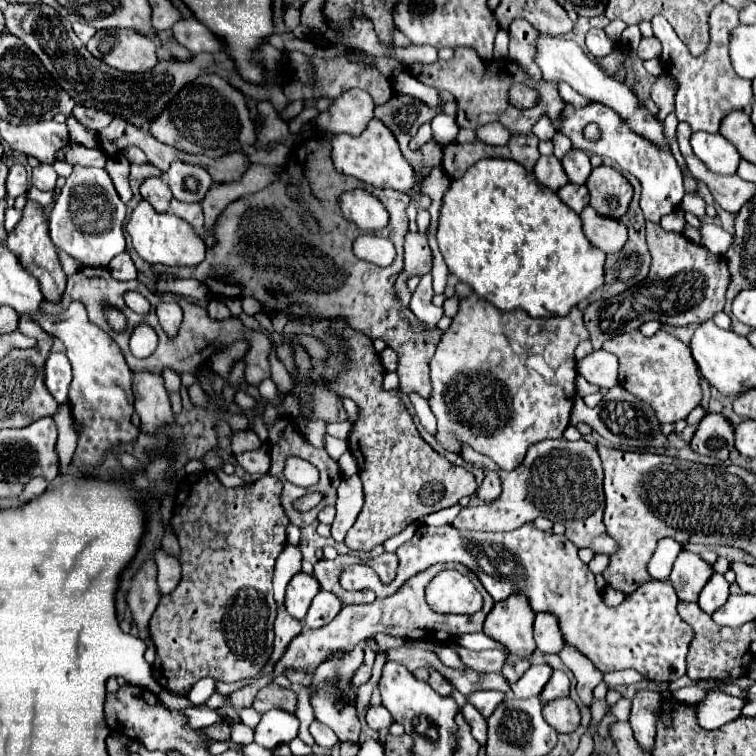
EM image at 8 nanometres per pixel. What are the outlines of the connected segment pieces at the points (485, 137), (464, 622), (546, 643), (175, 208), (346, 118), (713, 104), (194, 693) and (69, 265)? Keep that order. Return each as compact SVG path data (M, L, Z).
M496 121L478 127L474 133L476 133L476 137L478 137L480 141L490 143L490 145L506 145L508 139L510 139L510 131Z
M438 563L438 565L432 565L424 571L420 571L418 575L410 577L394 595L386 597L386 599L376 599L374 603L370 605L344 605L342 611L324 627L320 629L306 629L302 631L286 649L284 657L276 663L274 667L274 673L268 675L268 677L262 677L258 679L254 685L248 685L236 693L230 695L230 703L234 707L250 707L252 701L254 701L254 695L260 687L268 685L272 681L272 677L276 675L282 675L282 671L286 667L292 667L292 669L308 669L308 671L314 671L322 661L324 657L330 653L330 651L336 651L336 649L348 649L352 645L358 645L370 637L374 637L376 633L386 633L386 635L392 635L392 637L402 637L402 639L424 639L424 635L418 635L418 629L424 629L426 633L432 633L432 631L446 631L448 635L428 635L436 641L446 641L446 639L452 639L456 635L462 635L462 633L476 633L476 631L482 631L482 623L486 619L486 615L490 613L490 609L494 607L494 599L490 599L490 595L486 593L484 587L480 587L480 593L484 597L484 605L478 613L472 613L472 615L444 615L444 613L436 613L428 607L426 599L424 599L424 589L426 585L434 579L434 575L438 575L440 571L444 569L458 569L460 573L466 573L470 571L468 567L464 567L462 563Z
M536 615L534 619L534 641L542 653L560 653L562 633L558 631L558 619L554 615Z
M172 199L170 213L174 213L174 215L182 217L184 221L188 221L196 231L202 229L202 225L204 225L204 215L202 215L200 203L184 203L184 201Z
M352 89L334 99L332 107L316 117L316 125L328 133L360 135L374 117L374 101L362 89Z
M720 3L712 9L708 23L710 23L710 31L712 31L712 41L710 41L708 49L704 51L704 55L692 57L688 47L678 39L672 25L662 15L656 15L652 19L654 37L658 37L662 43L660 63L662 63L664 71L670 73L678 83L678 93L676 93L676 117L678 117L678 121L688 123L692 131L716 133L720 127L720 121L724 119L724 115L728 111L746 109L754 97L750 91L752 81L734 75L734 69L730 67L728 39L730 39L730 31L738 25L738 11L726 3Z
M204 677L204 679L200 679L200 681L192 687L192 691L188 693L188 697L190 697L190 701L192 701L194 705L204 705L212 693L216 693L216 679Z
M58 251L58 255L60 255L60 263L62 263L62 269L66 275L72 275L74 271L80 269L80 263L76 259L70 259L70 255L66 255L64 251Z

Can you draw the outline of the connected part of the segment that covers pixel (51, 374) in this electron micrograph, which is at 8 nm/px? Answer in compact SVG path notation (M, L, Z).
M50 353L46 361L46 387L58 403L68 401L68 385L72 381L72 367L64 353Z

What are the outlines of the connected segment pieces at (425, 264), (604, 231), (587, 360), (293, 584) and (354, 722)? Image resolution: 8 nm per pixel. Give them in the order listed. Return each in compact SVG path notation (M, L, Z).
M408 233L404 241L404 259L408 275L426 275L432 271L432 251L428 247L428 237L418 233Z
M590 205L584 207L580 219L582 219L582 231L594 247L602 249L604 253L616 253L624 247L628 239L628 231L624 223L598 215Z
M604 349L592 351L578 361L578 373L588 383L598 385L600 389L610 389L618 385L618 359Z
M300 571L298 575L294 575L290 579L290 583L286 587L286 601L284 601L286 611L294 619L302 621L318 591L320 591L320 583L316 583L316 579L312 575L306 575Z
M358 645L344 659L324 661L316 669L316 675L314 675L314 681L312 681L312 685L318 685L318 691L310 699L312 709L314 709L314 715L316 715L316 719L320 723L328 725L336 733L336 737L340 741L358 743L358 737L360 737L360 721L356 717L356 693L350 687L350 679L352 679L354 671L362 665L362 657L364 657L364 651Z

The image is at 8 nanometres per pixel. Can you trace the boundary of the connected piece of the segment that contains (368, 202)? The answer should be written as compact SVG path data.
M362 189L346 191L340 199L340 207L346 219L354 221L364 231L378 231L388 223L388 213L382 209L382 203Z

